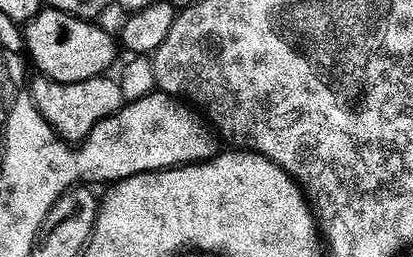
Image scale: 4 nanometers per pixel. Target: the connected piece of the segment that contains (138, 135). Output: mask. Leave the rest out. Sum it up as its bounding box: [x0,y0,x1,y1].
[81,91,218,187]

